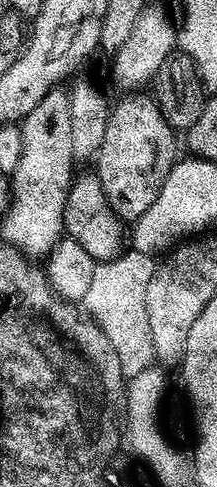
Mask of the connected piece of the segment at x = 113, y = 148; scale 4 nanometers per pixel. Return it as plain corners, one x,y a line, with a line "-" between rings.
146,92
123,93
122,99
116,104
113,103
110,119
104,128
104,140
96,155
96,163
98,162
96,173
104,188
104,196
108,196
112,212
116,212
118,218
130,224
137,222
140,216
144,216
144,212
152,208
156,196
160,196
160,188
174,166
176,161
174,153
178,150
177,144
174,143
176,131
168,124
168,120
164,120
162,110
153,97
149,93
142,93

